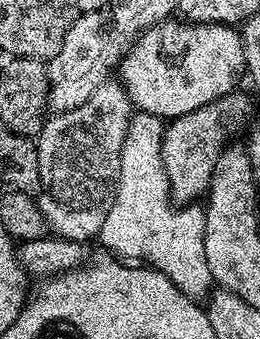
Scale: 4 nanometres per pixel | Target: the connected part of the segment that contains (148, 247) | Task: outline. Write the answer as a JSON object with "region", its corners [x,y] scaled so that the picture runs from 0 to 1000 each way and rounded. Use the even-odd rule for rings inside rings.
{"region":[[[546,330],[508,333],[481,425],[465,437],[465,496],[435,602],[373,702],[396,711],[412,735],[400,740],[473,767],[531,767],[588,796],[612,796],[712,873],[781,885],[819,855],[804,767],[788,767],[796,637],[762,605],[685,608],[662,587],[650,519],[635,519],[635,472],[619,472],[631,381],[631,351]]]}

